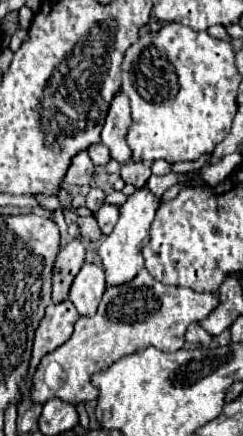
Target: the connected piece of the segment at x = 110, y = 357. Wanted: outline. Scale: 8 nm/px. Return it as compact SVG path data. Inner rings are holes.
M141 269L131 281L123 283L123 285L113 285L107 287L103 293L103 299L97 307L97 313L93 317L79 317L75 323L75 331L71 335L71 339L67 343L63 343L59 349L55 349L53 353L45 355L31 379L33 387L29 391L29 399L33 403L47 403L49 399L61 399L65 403L77 405L77 403L87 403L91 399L95 399L99 393L97 389L91 385L91 375L97 371L103 371L105 367L113 365L115 361L119 361L121 357L129 355L129 353L139 353L141 349L147 347L157 347L163 351L177 351L185 345L185 331L191 323L203 321L221 301L217 297L217 293L197 293L193 289L185 289L185 287L167 287L149 275L147 269Z

